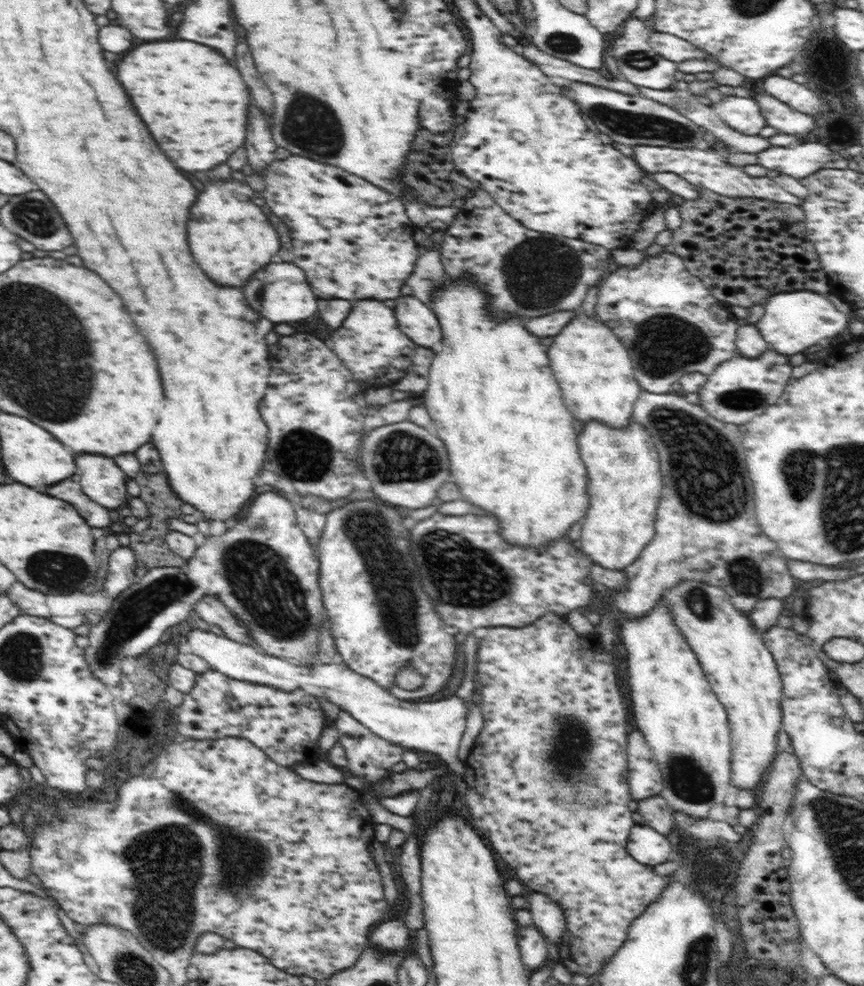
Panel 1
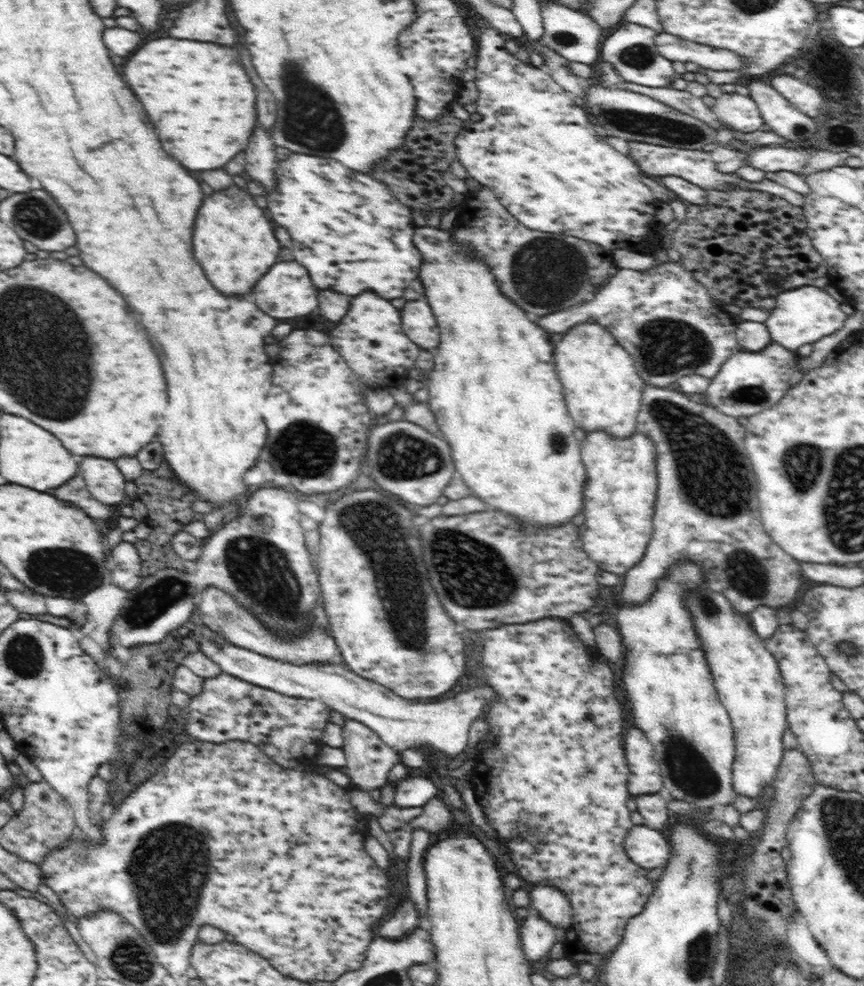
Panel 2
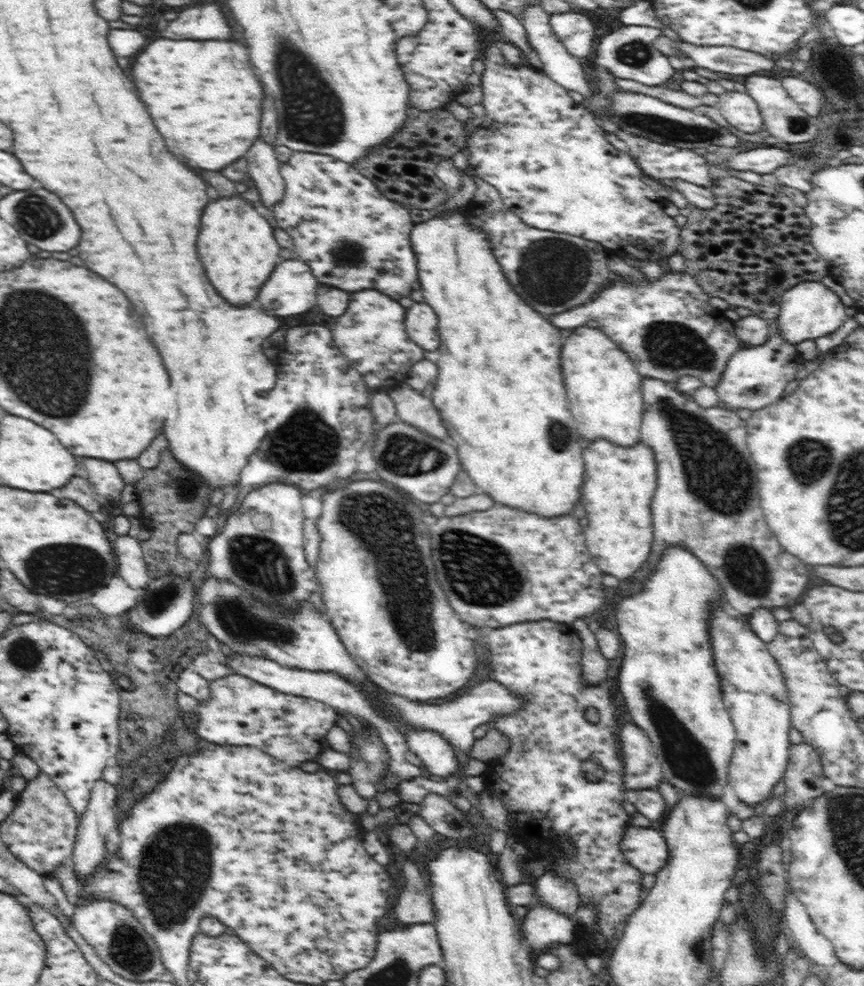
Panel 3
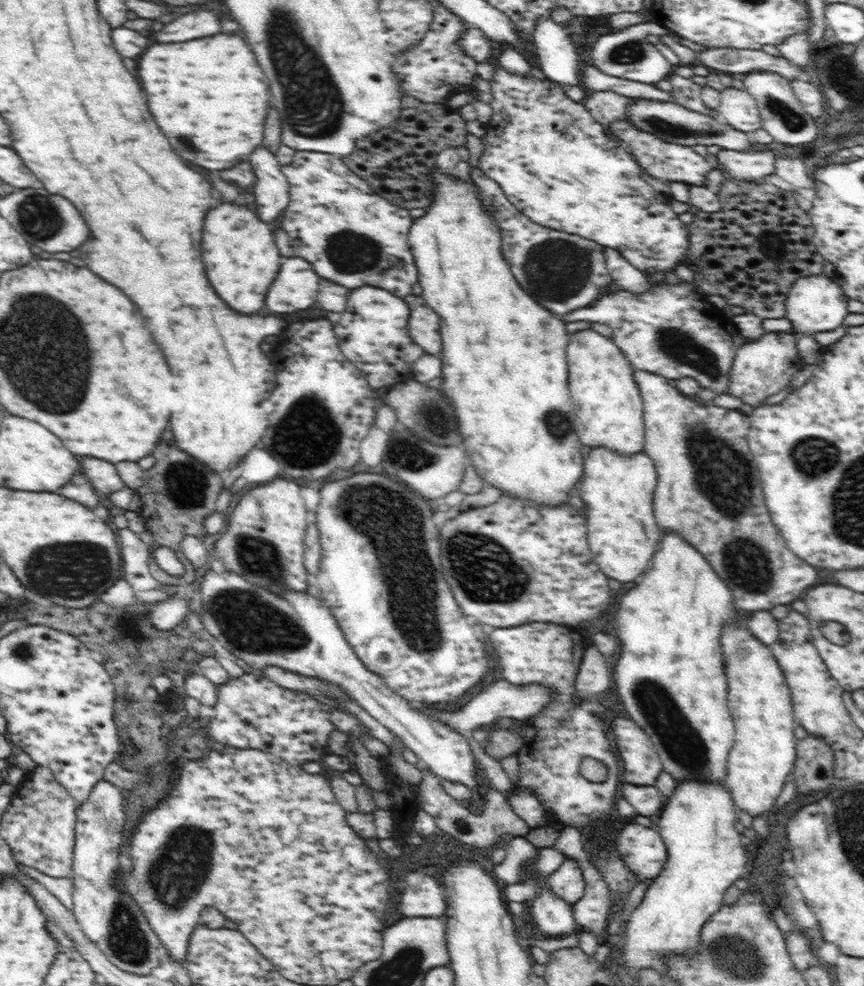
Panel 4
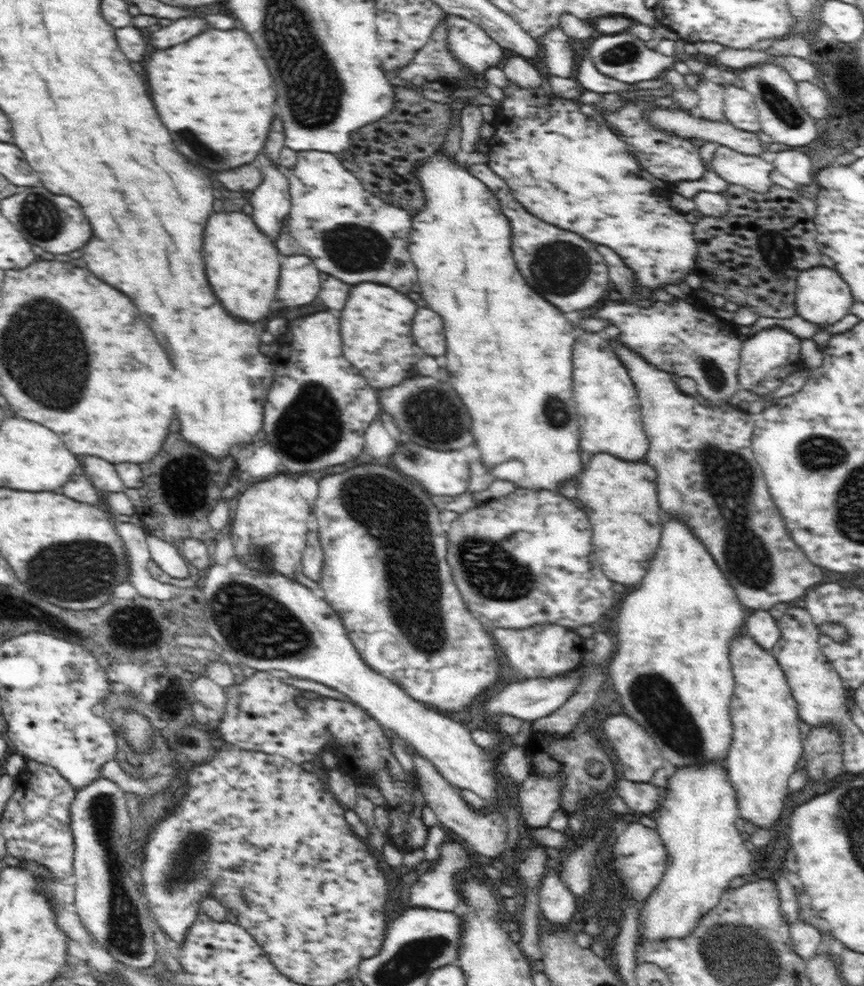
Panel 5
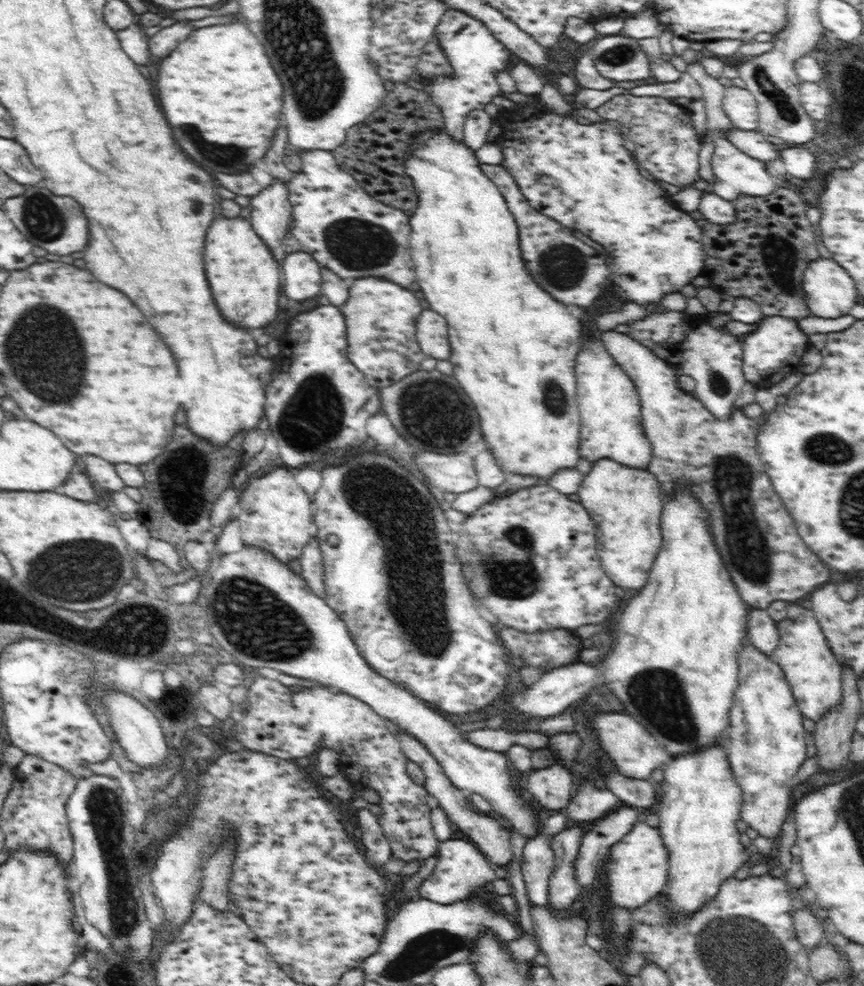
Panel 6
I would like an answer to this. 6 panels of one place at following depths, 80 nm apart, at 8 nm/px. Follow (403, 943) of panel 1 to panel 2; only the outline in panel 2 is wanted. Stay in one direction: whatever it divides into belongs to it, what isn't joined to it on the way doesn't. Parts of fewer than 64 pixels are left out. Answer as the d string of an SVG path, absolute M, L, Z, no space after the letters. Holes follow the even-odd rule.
M408 898L406 902L402 902L394 916L390 920L384 922L378 929L378 936L395 941L398 937L406 936L411 930L418 927L422 922L422 917L416 909L416 903Z

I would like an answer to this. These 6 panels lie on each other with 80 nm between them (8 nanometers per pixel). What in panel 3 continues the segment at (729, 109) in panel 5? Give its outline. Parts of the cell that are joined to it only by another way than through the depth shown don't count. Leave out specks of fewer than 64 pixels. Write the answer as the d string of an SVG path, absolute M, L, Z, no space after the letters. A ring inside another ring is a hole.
M726 91L718 98L715 108L734 128L746 133L764 130L759 108L747 93Z

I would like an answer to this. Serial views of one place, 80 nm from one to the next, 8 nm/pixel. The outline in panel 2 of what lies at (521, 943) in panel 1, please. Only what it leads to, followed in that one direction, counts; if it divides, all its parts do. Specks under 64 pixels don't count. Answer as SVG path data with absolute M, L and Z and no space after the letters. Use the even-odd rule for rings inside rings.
M531 910L530 915L521 921L519 935L524 955L537 968L539 960L548 955L556 941L565 943L567 929L544 921L538 913Z

